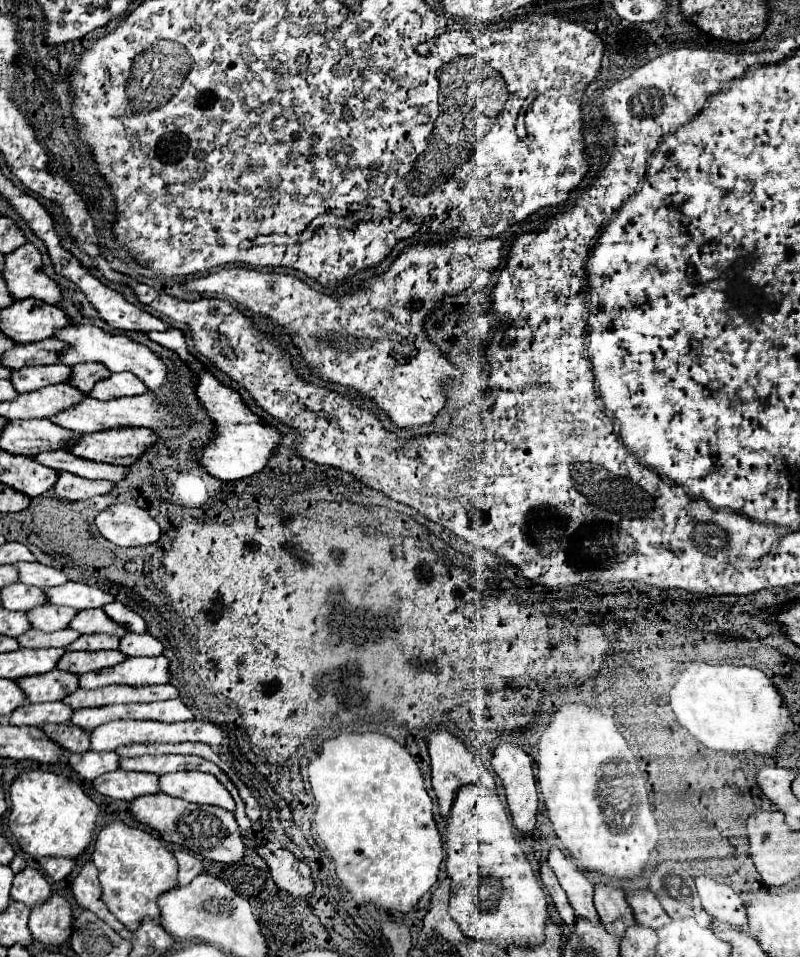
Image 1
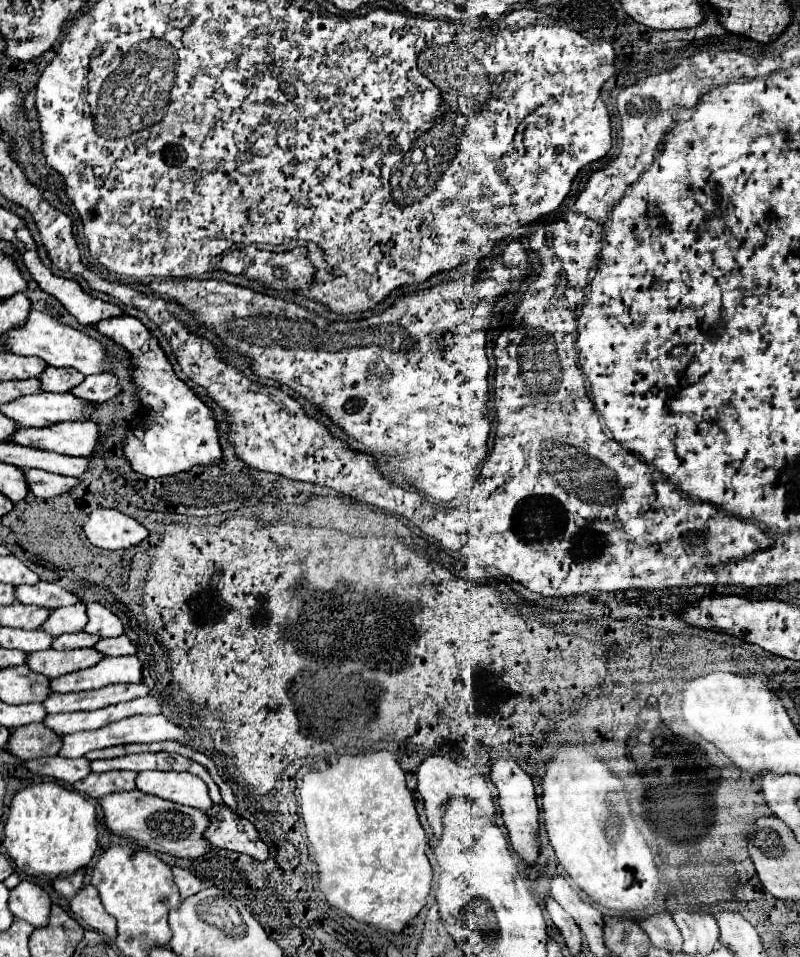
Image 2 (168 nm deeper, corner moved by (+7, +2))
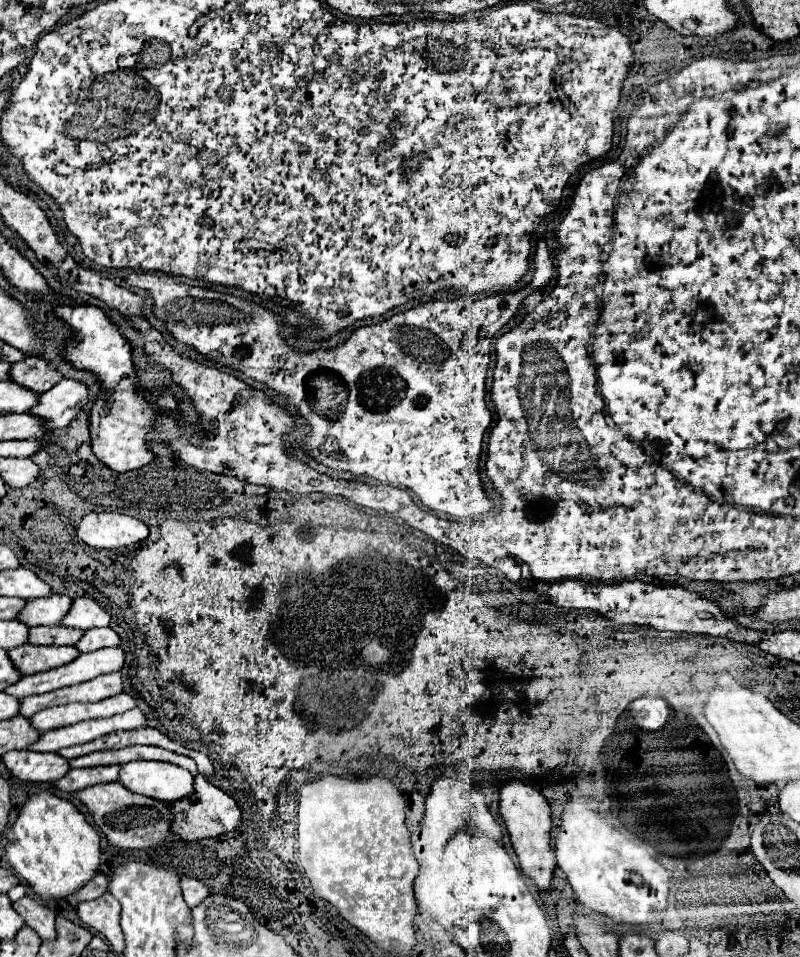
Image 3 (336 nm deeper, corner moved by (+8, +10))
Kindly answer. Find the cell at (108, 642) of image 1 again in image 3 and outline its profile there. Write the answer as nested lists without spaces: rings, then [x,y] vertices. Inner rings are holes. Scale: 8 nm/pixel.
[[[33,626],[29,628],[29,644],[37,646],[73,646],[83,636],[83,630],[63,626]]]

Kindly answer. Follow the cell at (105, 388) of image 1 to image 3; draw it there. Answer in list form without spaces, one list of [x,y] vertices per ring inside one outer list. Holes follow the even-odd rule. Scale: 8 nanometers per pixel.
[[[61,380],[49,392],[41,394],[31,416],[43,418],[49,432],[65,428],[87,402],[87,386],[77,380]]]

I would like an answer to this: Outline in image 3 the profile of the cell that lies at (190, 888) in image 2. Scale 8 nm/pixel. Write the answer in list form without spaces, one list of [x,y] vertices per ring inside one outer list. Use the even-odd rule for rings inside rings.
[[[183,878],[181,888],[183,888],[183,898],[189,908],[199,906],[209,896],[209,890],[195,878]]]

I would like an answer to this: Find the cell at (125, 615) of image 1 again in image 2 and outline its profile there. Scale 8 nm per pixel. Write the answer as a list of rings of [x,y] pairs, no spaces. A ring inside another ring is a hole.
[[[88,602],[88,626],[84,628],[90,634],[98,634],[98,636],[120,636],[124,634],[124,626],[120,622],[120,618],[110,612],[106,606],[98,604],[98,602]]]

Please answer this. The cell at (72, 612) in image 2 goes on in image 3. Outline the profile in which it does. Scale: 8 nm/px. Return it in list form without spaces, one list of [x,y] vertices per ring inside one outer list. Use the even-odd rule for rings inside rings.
[[[51,594],[45,598],[27,600],[23,612],[19,612],[17,620],[23,620],[27,626],[55,626],[71,608],[71,598],[61,594]]]

